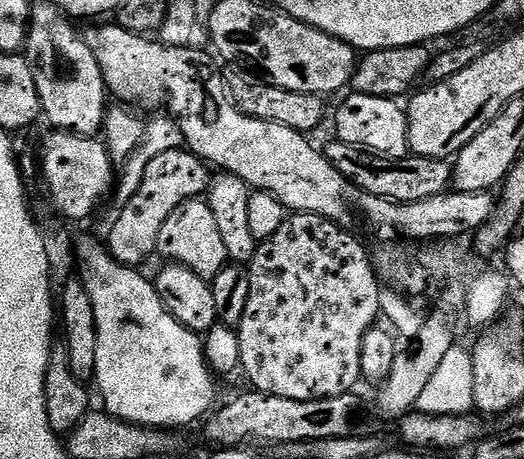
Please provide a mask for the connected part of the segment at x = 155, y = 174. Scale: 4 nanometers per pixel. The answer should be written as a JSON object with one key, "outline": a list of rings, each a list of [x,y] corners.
{"outline":[[[185,147],[170,150],[160,154],[158,158],[153,158],[148,164],[143,184],[136,191],[135,197],[128,202],[125,209],[115,215],[114,225],[110,228],[110,240],[108,239],[110,253],[130,268],[142,266],[150,255],[155,255],[160,230],[164,222],[168,222],[170,215],[185,200],[201,197],[211,187],[212,176],[210,180],[209,171],[211,172],[211,169],[206,161]]]}

